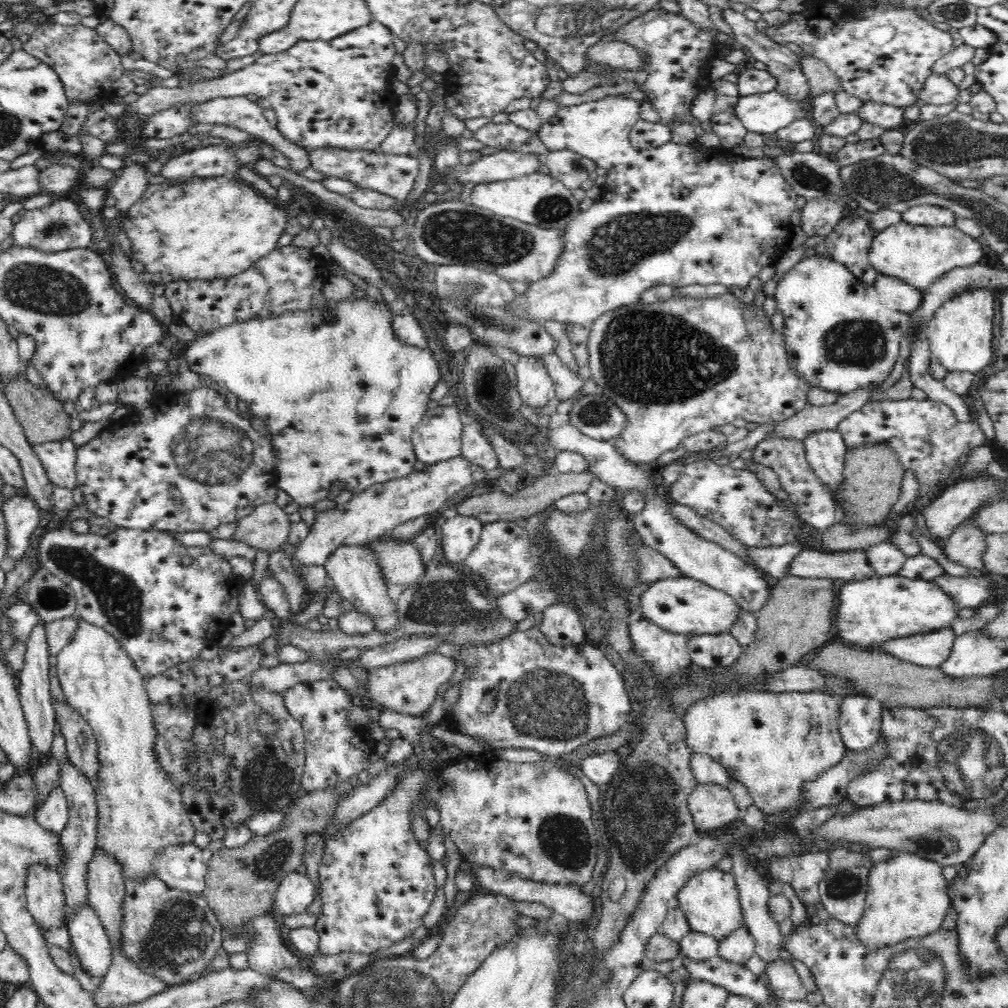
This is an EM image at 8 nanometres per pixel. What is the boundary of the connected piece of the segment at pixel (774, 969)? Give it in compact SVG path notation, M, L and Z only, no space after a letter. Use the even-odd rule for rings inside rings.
M783 957L767 964L765 973L769 976L768 987L775 1000L809 1000L810 993L804 989L796 968Z

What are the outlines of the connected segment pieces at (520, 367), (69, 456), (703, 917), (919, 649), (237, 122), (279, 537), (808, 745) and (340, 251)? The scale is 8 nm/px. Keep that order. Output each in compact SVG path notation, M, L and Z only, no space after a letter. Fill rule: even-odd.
M521 356L515 364L517 389L523 402L532 408L546 406L555 394L554 381L548 376L546 365L537 356Z
M69 438L33 445L33 450L46 469L51 482L62 488L76 488L78 448Z
M716 866L702 870L700 874L694 874L678 892L677 899L680 909L686 913L691 930L709 934L718 942L722 942L732 932L745 926L736 879L731 872L724 873Z
M950 626L926 634L912 634L907 638L893 639L884 643L878 650L912 665L939 668L948 661L956 638Z
M245 96L220 97L210 101L206 101L196 106L196 110L192 112L192 119L204 124L226 124L234 126L240 130L246 130L251 136L256 136L264 143L271 144L280 152L286 155L286 159L290 162L292 172L301 172L311 166L311 156L307 150L300 148L282 136L277 127L272 128L270 122L264 116L262 107L259 103L250 101Z
M276 501L258 506L238 523L239 527L231 540L242 540L252 548L268 553L288 543L291 522Z
M725 691L724 693L708 696L705 700L697 701L683 716L686 727L686 743L692 748L693 752L698 754L707 754L712 760L719 762L727 770L734 781L742 783L753 796L753 804L759 808L765 815L776 814L782 810L798 810L804 799L802 799L803 787L810 782L816 781L822 777L827 770L834 768L846 754L846 745L843 743L839 733L839 713L843 698L832 696L826 693L805 691L805 692L748 692L734 693L734 691Z
M333 234L332 240L328 244L328 249L331 253L331 258L340 267L352 272L352 274L356 274L356 276L360 276L367 284L372 284L379 290L386 286L386 282L382 279L382 273L376 268L374 261L342 244L337 234Z

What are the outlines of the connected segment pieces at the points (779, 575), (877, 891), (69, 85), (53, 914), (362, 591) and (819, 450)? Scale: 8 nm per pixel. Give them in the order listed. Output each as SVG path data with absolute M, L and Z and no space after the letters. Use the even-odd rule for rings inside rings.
M785 544L782 546L748 547L750 559L760 567L760 570L776 580L782 580L788 575L788 568L794 558L802 552L802 545Z
M893 851L887 860L874 863L869 869L869 889L861 922L855 929L856 939L866 950L886 949L903 940L922 938L936 932L942 926L951 908L948 882L944 879L942 865L938 861L920 857L918 854Z
M48 19L29 35L22 48L58 73L70 102L91 103L93 97L102 98L112 89L113 82L124 74L120 55L104 41L96 28L86 27L82 23L64 26Z
M36 863L27 870L27 909L42 929L60 929L67 924L65 894L59 872L46 865Z
M344 544L338 546L328 562L324 564L327 576L336 590L354 606L353 611L371 616L375 630L388 632L398 626L398 607L388 595L388 586L377 565L374 553L364 544Z
M818 429L803 441L807 459L822 483L828 485L835 498L841 488L845 456L848 448L838 430Z

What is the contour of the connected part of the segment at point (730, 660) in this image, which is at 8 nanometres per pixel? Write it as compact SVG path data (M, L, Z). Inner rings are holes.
M730 631L692 635L688 640L688 651L693 664L706 670L733 666L743 652L743 647Z

